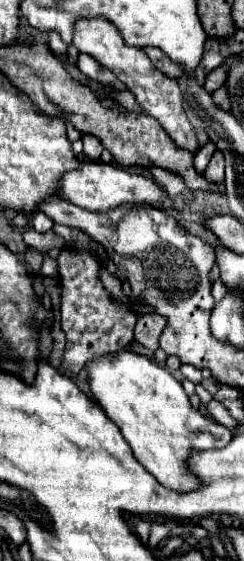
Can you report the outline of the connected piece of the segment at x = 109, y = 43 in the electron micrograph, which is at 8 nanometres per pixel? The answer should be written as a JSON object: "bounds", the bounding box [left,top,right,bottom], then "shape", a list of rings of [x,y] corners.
{"bounds":[73,17,199,153],"shape":[[[101,17],[97,19],[79,19],[77,27],[75,27],[75,37],[73,37],[73,45],[81,51],[87,53],[91,57],[95,57],[103,67],[107,67],[111,73],[115,73],[115,77],[119,81],[123,81],[127,85],[127,89],[137,97],[139,107],[149,113],[151,117],[155,117],[163,129],[169,133],[169,137],[181,147],[187,149],[191,153],[197,153],[199,143],[195,139],[193,133],[193,125],[187,123],[187,115],[183,111],[183,99],[181,99],[181,89],[179,83],[175,79],[169,79],[165,73],[161,73],[159,69],[155,69],[155,65],[151,63],[151,59],[137,47],[129,47],[123,43],[123,37],[117,29],[113,29],[113,25]]]}

